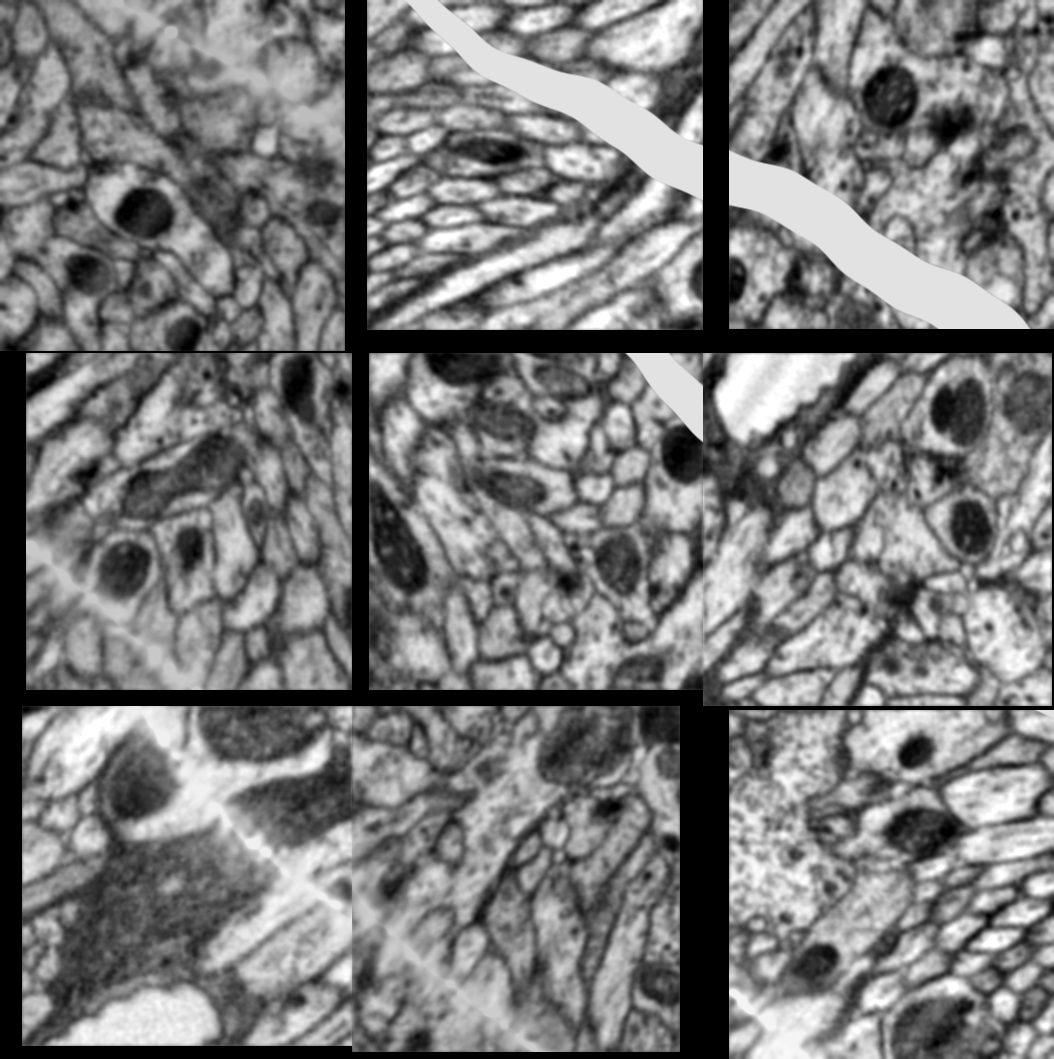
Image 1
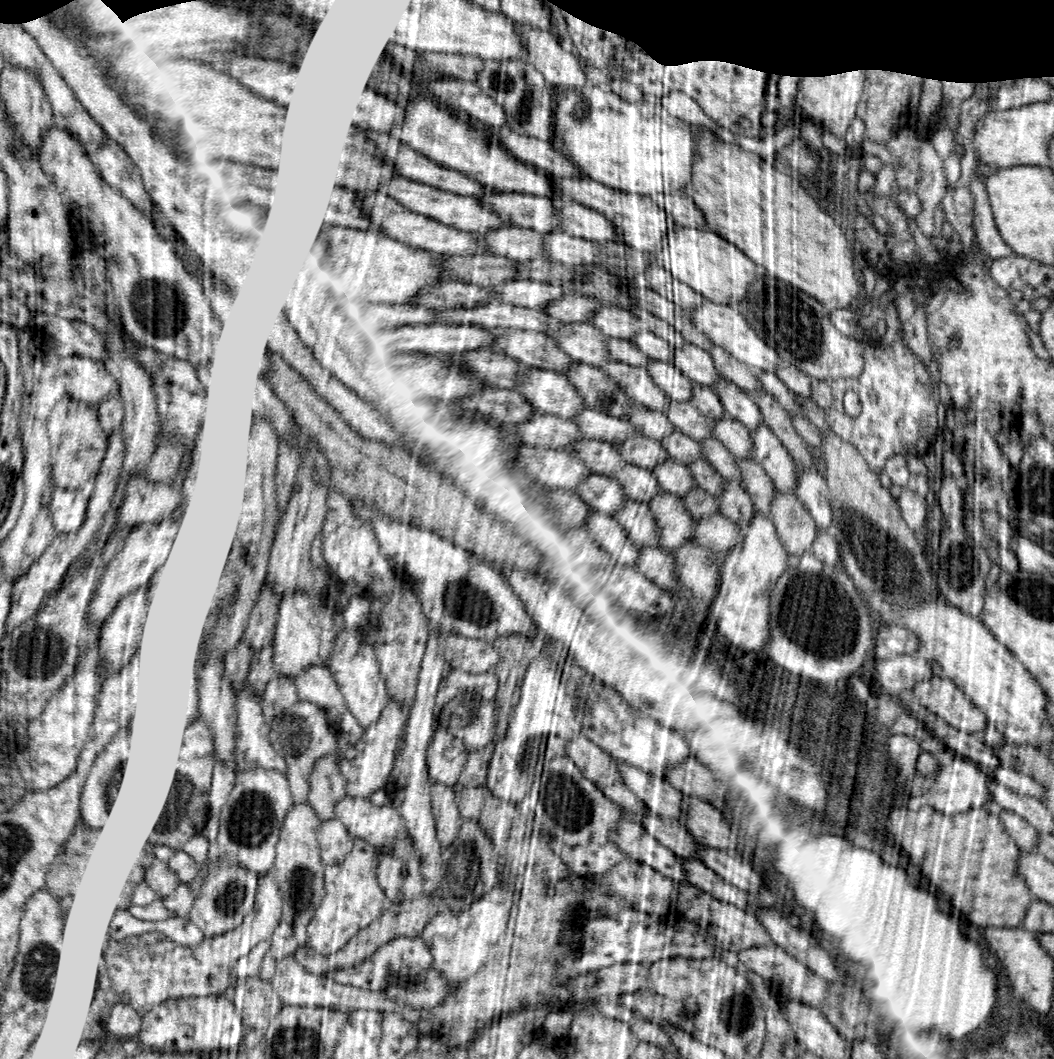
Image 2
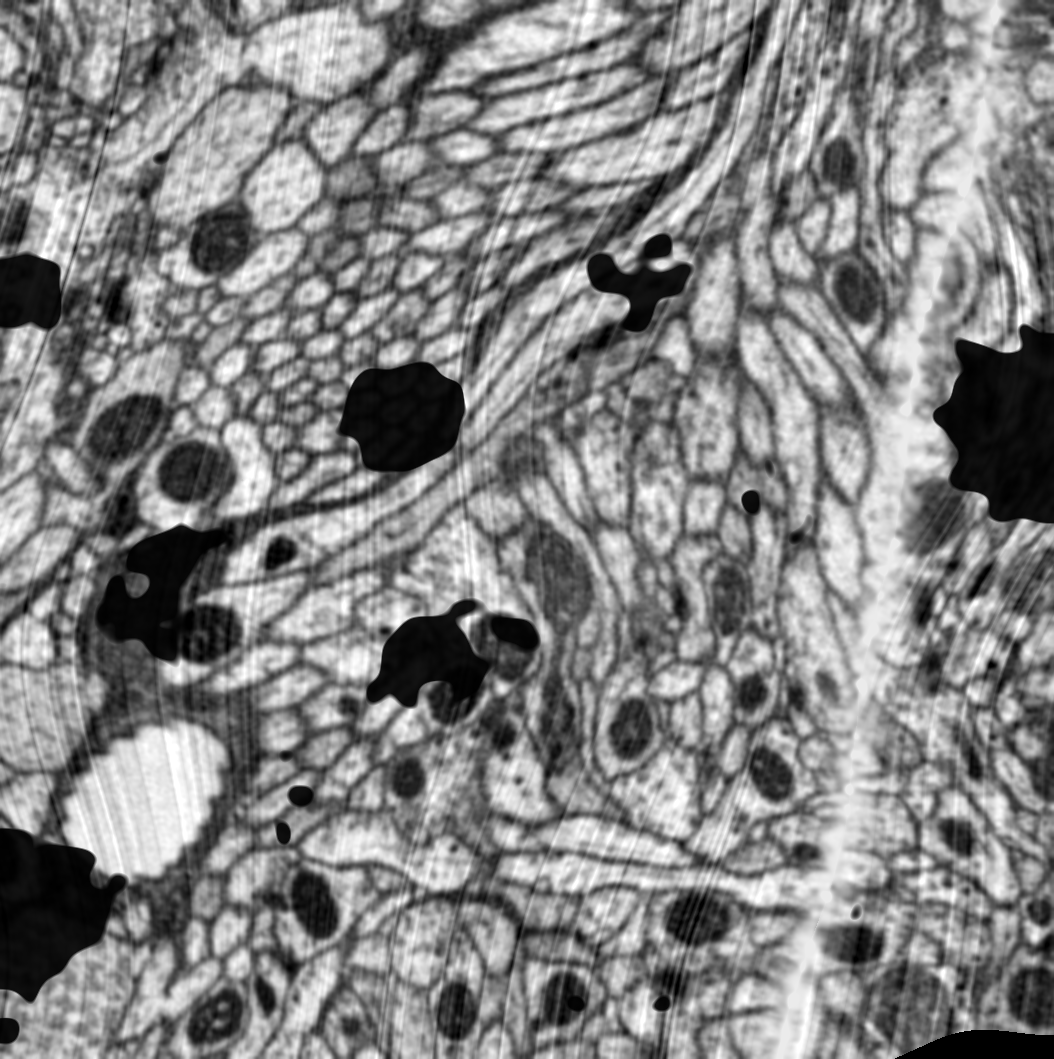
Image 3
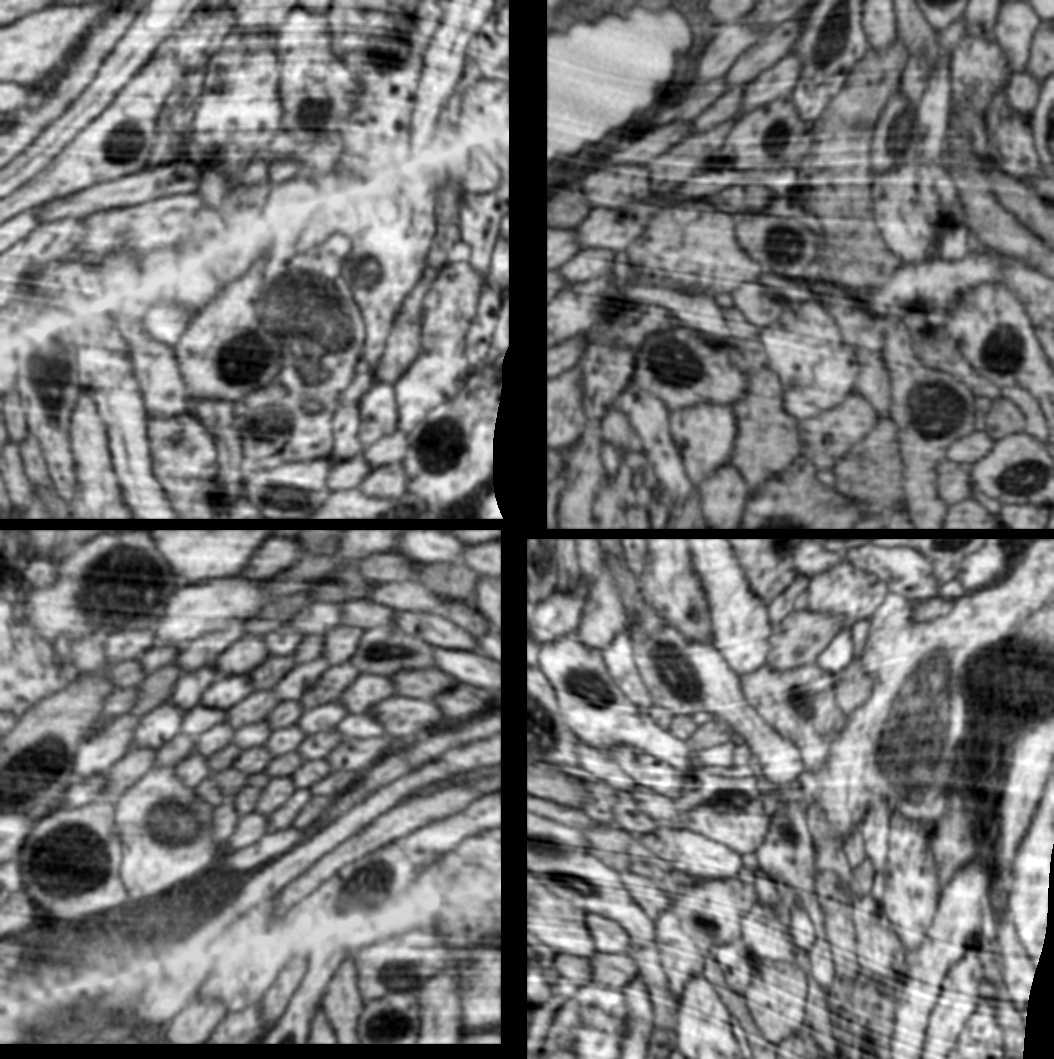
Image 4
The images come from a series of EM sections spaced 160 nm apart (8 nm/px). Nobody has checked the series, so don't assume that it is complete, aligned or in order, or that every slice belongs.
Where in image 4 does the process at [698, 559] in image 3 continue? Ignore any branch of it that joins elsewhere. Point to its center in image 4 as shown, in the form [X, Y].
[1046, 55]

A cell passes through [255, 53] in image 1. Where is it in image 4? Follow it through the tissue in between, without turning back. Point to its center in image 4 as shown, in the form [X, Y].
[601, 715]

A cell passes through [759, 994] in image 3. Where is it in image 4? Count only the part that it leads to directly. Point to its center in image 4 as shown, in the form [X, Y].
[612, 937]

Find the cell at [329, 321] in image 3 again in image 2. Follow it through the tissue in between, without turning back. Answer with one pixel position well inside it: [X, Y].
[667, 377]

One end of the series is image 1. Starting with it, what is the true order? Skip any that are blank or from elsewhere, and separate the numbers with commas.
1, 4, 2, 3

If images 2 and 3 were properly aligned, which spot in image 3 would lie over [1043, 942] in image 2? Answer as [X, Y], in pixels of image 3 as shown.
[14, 786]

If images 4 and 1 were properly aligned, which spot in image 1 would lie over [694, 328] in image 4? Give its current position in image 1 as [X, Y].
[896, 625]

